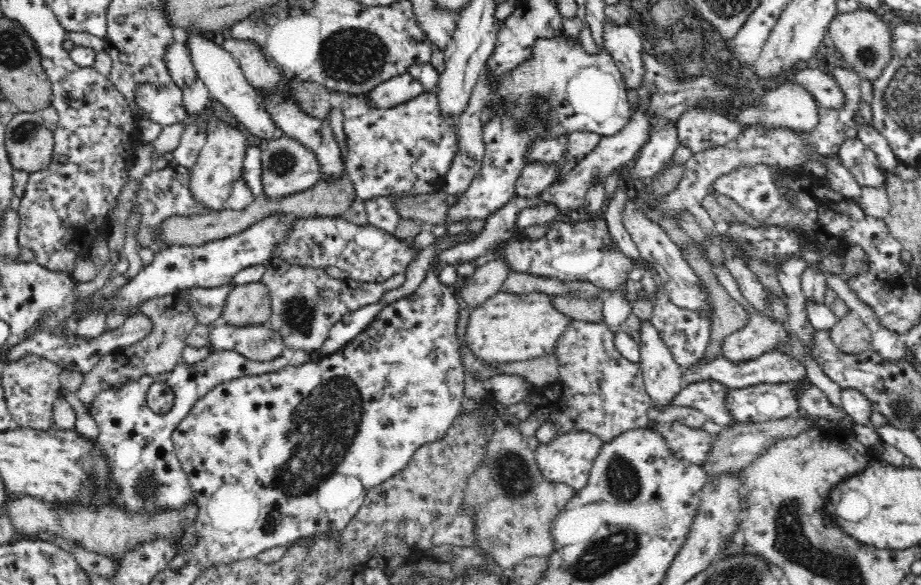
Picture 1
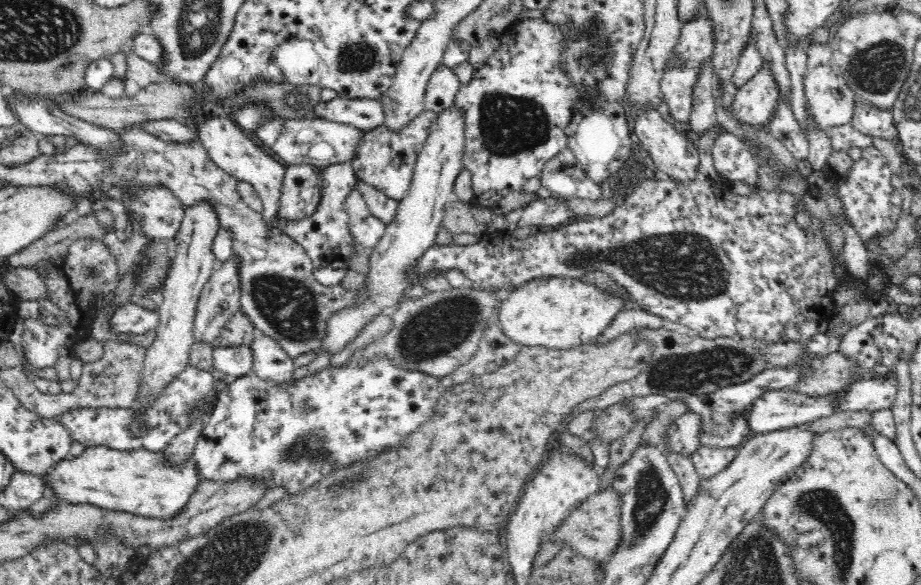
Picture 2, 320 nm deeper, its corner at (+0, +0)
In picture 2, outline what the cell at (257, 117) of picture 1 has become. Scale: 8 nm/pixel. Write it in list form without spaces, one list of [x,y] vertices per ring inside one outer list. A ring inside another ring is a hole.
[[[322,118],[266,120],[256,130],[258,138],[288,164],[313,164],[320,168],[350,163],[357,155],[357,148],[365,131],[349,124],[329,122]]]

